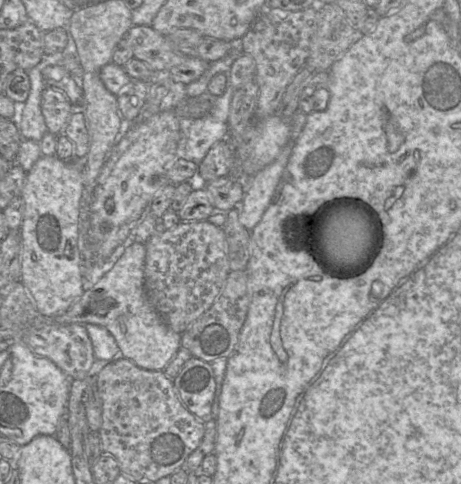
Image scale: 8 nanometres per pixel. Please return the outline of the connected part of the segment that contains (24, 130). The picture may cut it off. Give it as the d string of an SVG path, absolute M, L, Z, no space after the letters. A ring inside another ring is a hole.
M37 66L25 72L29 77L30 92L24 103L25 107L19 124L19 134L22 138L40 142L48 131L41 111L41 94L45 82Z

